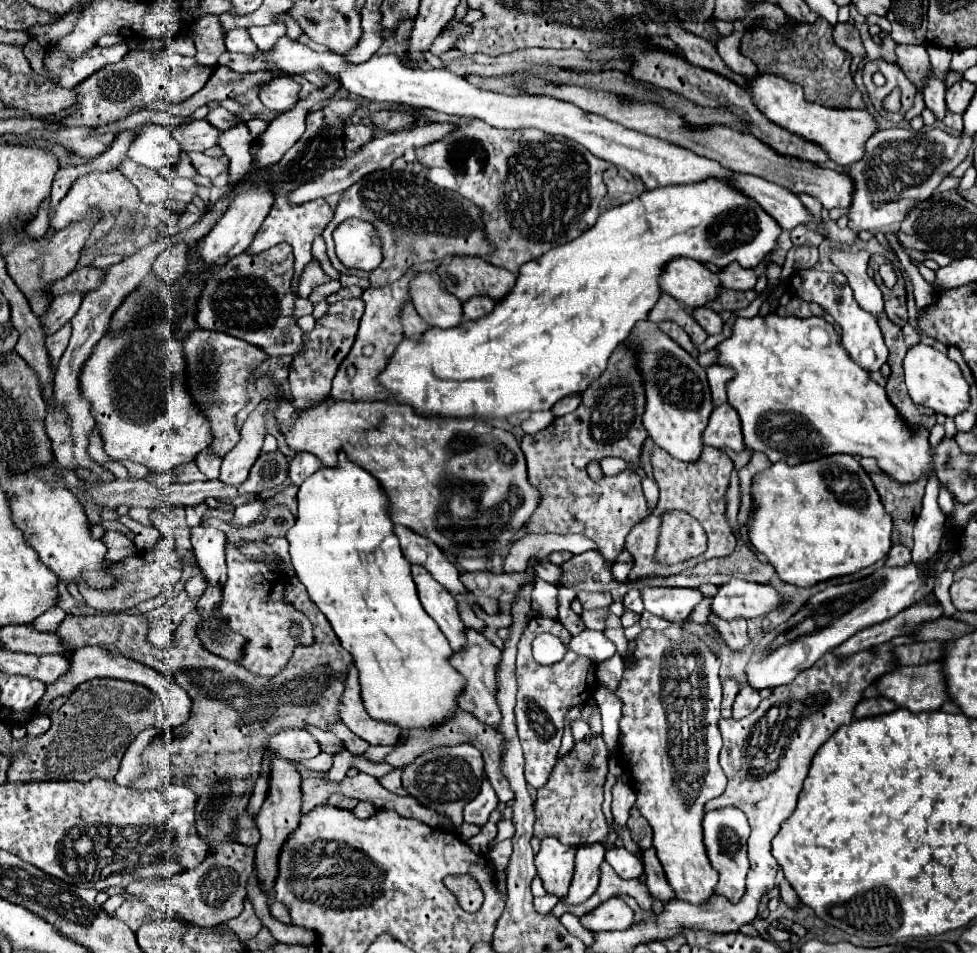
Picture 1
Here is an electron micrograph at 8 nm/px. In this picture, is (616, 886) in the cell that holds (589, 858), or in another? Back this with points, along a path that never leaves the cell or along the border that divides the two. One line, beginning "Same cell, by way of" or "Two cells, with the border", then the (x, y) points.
Two cells, with the border (562, 899), (567, 906), (587, 903), (587, 900), (597, 891), (600, 880), (600, 865), (604, 861)

